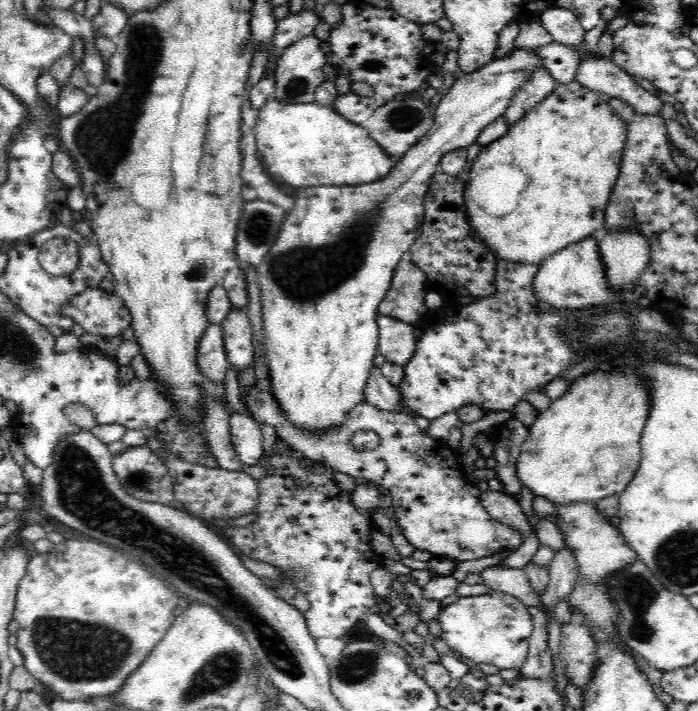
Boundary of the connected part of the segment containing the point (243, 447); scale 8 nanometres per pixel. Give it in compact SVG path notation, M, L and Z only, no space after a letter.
M237 411L230 416L230 436L236 453L247 466L258 465L264 455L264 436L254 417Z

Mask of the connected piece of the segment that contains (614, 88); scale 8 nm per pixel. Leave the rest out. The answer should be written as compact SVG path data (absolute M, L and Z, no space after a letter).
M588 53L581 58L579 64L575 80L589 90L619 97L630 104L636 114L657 116L661 113L665 103L657 94L644 90L626 69L610 61L610 58L602 57L598 53Z

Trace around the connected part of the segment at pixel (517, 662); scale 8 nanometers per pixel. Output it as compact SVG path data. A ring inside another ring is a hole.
M492 590L484 595L461 597L442 608L437 618L442 628L440 639L453 652L476 664L493 664L499 670L520 670L528 659L533 619L529 608L514 596Z

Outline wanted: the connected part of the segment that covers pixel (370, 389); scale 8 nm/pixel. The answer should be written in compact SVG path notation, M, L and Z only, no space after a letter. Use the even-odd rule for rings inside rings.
M375 366L370 372L368 382L366 382L365 401L378 410L386 412L403 412L402 393L388 381L382 373L382 370Z

